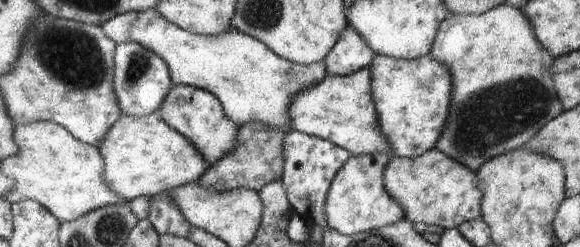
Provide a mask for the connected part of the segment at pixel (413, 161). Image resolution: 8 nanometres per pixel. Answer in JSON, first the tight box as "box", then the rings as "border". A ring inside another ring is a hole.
{"box":[384,148,484,230],"border":[[[437,148],[416,158],[391,158],[384,180],[389,194],[404,208],[407,220],[414,224],[437,226],[443,230],[483,216],[484,192],[477,172]]]}

